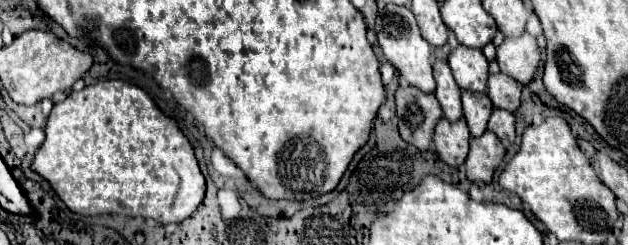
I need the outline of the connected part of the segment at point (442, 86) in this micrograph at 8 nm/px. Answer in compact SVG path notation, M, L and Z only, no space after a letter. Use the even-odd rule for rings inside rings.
M435 60L433 64L433 76L437 82L435 96L443 108L443 114L449 122L459 120L463 116L461 110L461 90L457 88L457 82L453 80L453 74L449 72L449 64L443 60Z

